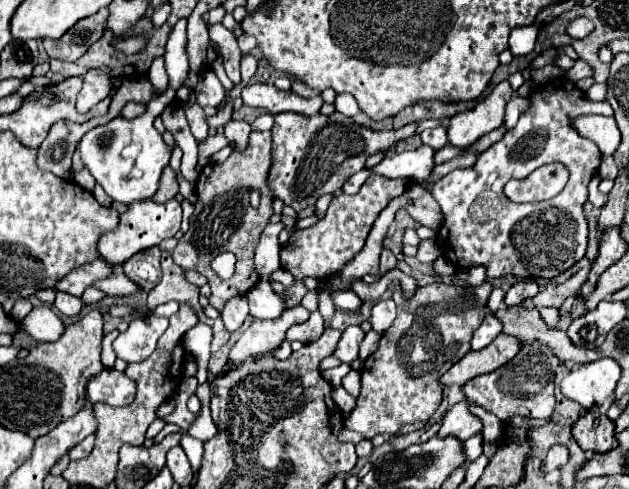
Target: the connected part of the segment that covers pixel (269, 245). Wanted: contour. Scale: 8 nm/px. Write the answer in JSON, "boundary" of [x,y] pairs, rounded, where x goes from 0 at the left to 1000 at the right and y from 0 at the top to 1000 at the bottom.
{"boundary":[[[426,456],[413,481],[413,493],[405,509],[404,540],[413,573],[426,575],[429,558],[445,548],[445,497],[442,476],[448,456]]]}

